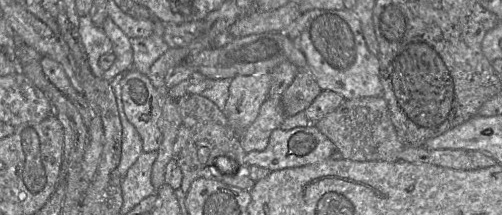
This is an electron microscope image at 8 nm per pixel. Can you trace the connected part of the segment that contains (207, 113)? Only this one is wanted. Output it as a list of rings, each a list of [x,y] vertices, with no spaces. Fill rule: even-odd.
[[[185,94],[177,100],[181,123],[173,146],[173,157],[182,171],[180,190],[185,194],[198,178],[222,182],[250,191],[255,182],[249,177],[250,166],[245,163],[245,151],[235,132],[215,103],[198,94]]]

